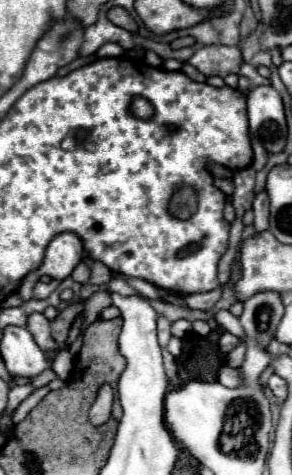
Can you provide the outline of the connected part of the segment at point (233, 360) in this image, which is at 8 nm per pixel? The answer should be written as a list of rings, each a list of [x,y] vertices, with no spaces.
[[[238,344],[238,346],[228,354],[228,366],[230,366],[230,368],[240,368],[240,364],[244,362],[244,352],[246,352],[246,346],[244,346],[244,344]]]

